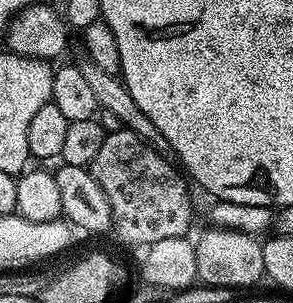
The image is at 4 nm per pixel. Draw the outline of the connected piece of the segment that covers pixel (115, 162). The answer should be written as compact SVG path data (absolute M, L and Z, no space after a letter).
M122 128L104 137L101 149L91 161L91 175L109 200L113 234L129 246L143 248L165 238L181 238L190 233L188 230L191 226L193 206L187 184L181 178L182 173L177 168L176 171L163 157L165 156L160 151L148 145L131 130Z

